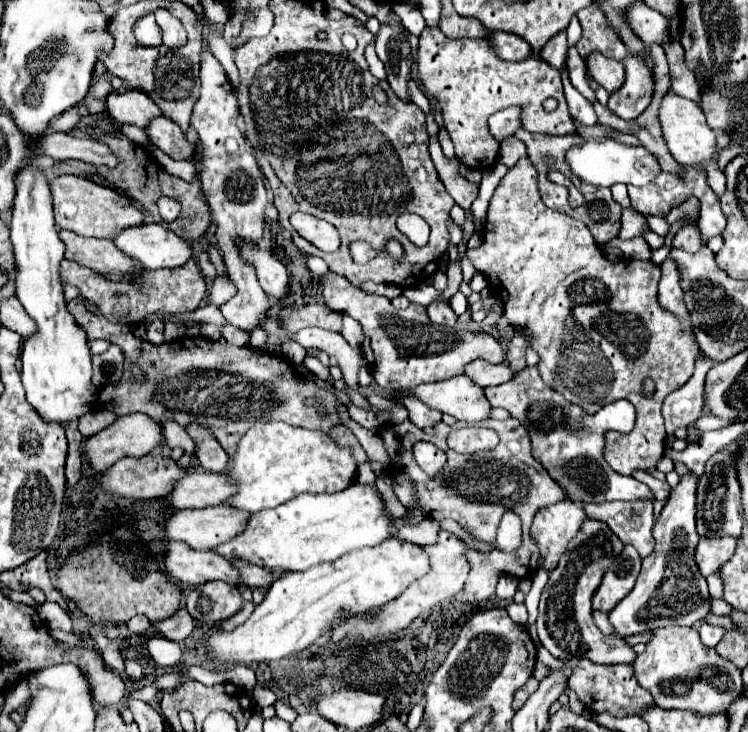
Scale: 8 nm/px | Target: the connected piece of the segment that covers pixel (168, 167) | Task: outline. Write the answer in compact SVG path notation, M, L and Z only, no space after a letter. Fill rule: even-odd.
M154 147L154 151L156 151L156 159L158 159L160 165L164 167L164 171L168 171L170 175L176 175L176 177L180 177L180 179L184 179L184 181L192 181L192 179L194 179L196 167L194 167L192 159L176 161L176 159L168 157L164 151L160 151L160 149L156 149L156 147Z

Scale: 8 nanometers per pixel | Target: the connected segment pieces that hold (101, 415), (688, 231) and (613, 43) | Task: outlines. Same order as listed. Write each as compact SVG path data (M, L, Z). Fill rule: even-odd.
M100 409L98 411L88 411L88 415L80 417L78 429L84 437L92 437L92 435L96 435L98 431L102 431L104 427L108 427L114 421L116 421L116 415L112 411L100 411Z
M684 225L676 233L676 237L672 239L672 245L674 247L682 247L684 251L690 251L690 253L700 251L700 247L702 247L702 235L700 235L698 225Z
M592 3L576 13L582 27L582 36L576 44L576 49L582 57L586 57L592 51L600 51L606 57L622 61L628 55L628 49L620 35L616 35L616 29L608 27L604 11L600 11L595 4Z

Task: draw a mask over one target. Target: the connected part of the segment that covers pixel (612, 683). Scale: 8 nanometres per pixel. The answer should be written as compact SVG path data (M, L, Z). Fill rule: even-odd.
M582 659L572 671L568 689L576 693L588 711L594 711L596 705L596 713L602 711L610 715L640 715L652 705L650 691L644 691L644 687L640 687L630 665L598 665L590 659Z

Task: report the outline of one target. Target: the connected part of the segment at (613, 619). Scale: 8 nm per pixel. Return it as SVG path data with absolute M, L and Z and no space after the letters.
M688 473L680 479L680 485L672 489L660 517L654 523L652 535L656 549L642 561L642 571L634 589L608 613L608 621L614 627L616 637L628 637L636 633L654 631L668 625L698 625L710 613L710 593L704 575L696 567L694 553L700 535L696 531L696 485L698 477Z

